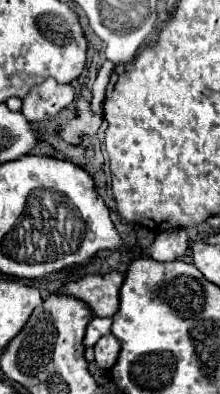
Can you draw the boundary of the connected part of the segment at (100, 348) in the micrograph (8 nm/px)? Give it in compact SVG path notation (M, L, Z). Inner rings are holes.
M113 334L99 338L95 344L95 364L99 368L111 368L117 362L119 350L121 350L121 344Z

